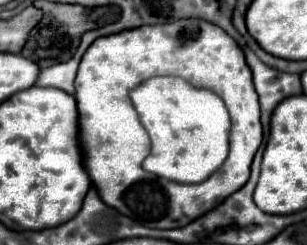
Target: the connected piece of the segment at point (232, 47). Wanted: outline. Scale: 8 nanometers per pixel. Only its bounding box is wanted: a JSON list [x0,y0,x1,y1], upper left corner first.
[74,21,262,229]

